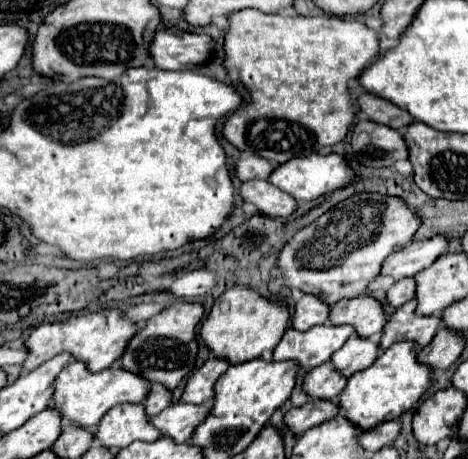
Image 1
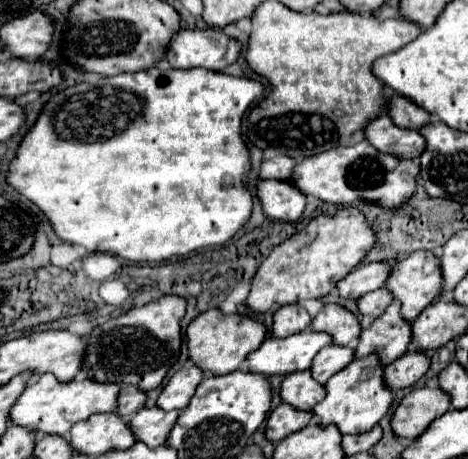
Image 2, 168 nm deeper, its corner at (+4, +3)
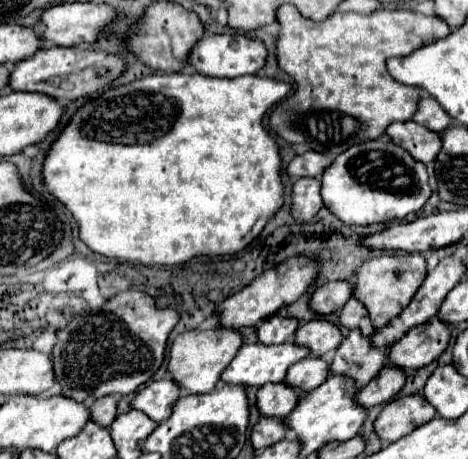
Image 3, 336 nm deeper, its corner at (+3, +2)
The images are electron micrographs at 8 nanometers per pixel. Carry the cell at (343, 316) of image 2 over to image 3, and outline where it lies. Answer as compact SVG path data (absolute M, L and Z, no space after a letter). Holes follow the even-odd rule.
M311 320L303 326L299 326L295 330L295 338L293 342L297 342L297 346L305 346L309 348L311 356L325 356L329 352L333 352L343 340L341 330L325 320Z

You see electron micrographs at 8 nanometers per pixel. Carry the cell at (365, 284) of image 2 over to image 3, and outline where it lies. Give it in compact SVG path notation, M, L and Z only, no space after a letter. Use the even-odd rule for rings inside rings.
M327 282L319 286L309 300L309 308L315 314L331 314L339 310L353 296L353 284L349 282Z

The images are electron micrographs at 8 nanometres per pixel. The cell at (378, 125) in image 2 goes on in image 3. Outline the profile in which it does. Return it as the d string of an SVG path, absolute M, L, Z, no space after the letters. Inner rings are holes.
M395 122L387 128L387 134L395 144L403 146L413 158L429 164L441 150L441 134L417 124L417 122Z

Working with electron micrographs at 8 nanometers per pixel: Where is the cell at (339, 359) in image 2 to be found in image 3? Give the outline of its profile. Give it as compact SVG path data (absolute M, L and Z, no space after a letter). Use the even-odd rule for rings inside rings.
M303 358L301 362L289 366L289 374L285 374L287 386L299 388L303 392L315 390L327 380L327 362L323 358Z

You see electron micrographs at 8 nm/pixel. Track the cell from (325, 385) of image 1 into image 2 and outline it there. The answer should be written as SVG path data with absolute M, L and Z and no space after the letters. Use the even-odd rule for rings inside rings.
M308 369L308 373L290 373L282 381L280 395L282 395L284 403L288 403L296 409L302 409L302 411L310 411L312 405L316 405L324 399L324 385L320 385L312 377L310 369Z

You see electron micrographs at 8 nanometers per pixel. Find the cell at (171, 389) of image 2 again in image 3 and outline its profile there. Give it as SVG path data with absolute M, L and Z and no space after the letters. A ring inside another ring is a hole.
M171 378L155 380L137 392L137 396L131 402L131 408L141 410L153 422L159 424L165 418L169 418L171 406L179 396L181 396L181 388L173 384Z

